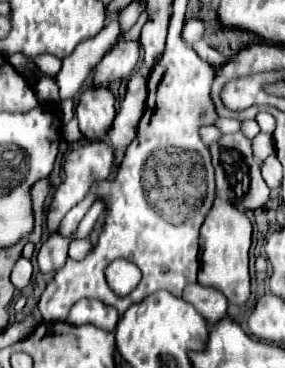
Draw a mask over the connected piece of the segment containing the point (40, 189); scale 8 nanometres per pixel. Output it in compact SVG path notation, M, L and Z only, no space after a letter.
M49 179L37 181L31 191L33 191L33 203L35 203L35 231L31 233L31 241L33 241L33 235L41 235L41 229L43 229L45 203L47 203L47 197L51 195L51 181Z

